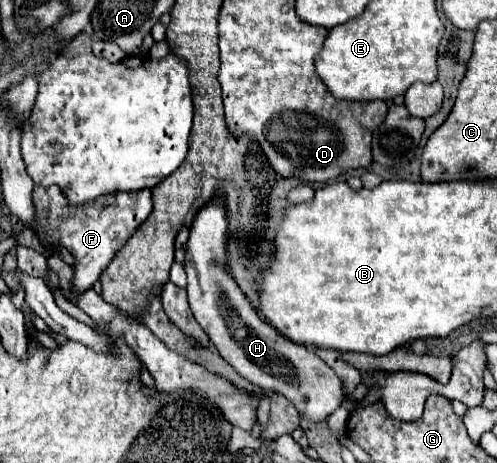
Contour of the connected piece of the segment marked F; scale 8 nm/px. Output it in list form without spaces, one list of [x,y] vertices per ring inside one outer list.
[[[35,187],[33,193],[33,205],[37,211],[39,231],[55,231],[55,239],[49,239],[49,243],[57,241],[59,245],[65,245],[75,263],[73,267],[73,283],[71,293],[81,295],[87,289],[93,287],[93,283],[99,279],[101,271],[107,267],[107,263],[113,259],[115,251],[125,243],[125,239],[131,237],[131,233],[143,223],[143,219],[151,213],[151,191],[115,191],[109,195],[97,197],[93,203],[81,205],[81,207],[69,207],[65,203],[65,197],[57,187]]]

